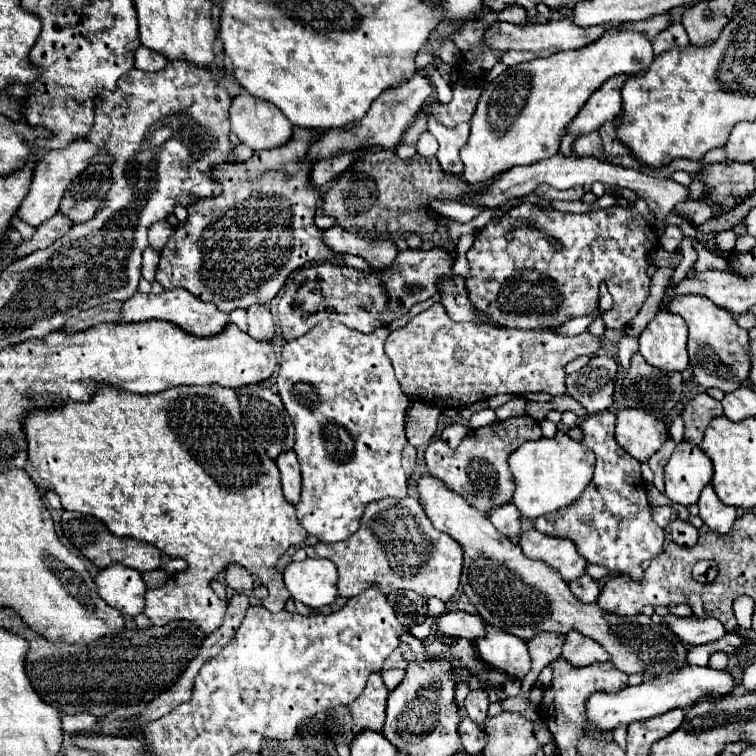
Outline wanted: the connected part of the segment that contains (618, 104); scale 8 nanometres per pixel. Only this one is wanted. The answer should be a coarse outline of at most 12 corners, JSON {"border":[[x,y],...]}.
{"border":[[627,75],[611,77],[589,97],[567,133],[583,137],[623,109]]}

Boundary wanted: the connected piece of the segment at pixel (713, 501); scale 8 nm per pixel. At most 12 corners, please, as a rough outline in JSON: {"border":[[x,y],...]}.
{"border":[[711,485],[697,505],[699,517],[715,533],[727,533],[737,509],[721,503]]}

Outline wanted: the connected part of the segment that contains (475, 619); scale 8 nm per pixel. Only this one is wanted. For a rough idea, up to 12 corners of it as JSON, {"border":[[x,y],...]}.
{"border":[[449,611],[437,617],[435,633],[451,639],[485,635],[479,615]]}

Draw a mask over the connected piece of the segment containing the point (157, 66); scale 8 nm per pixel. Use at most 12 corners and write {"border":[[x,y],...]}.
{"border":[[147,47],[135,51],[135,67],[163,71],[167,59]]}

